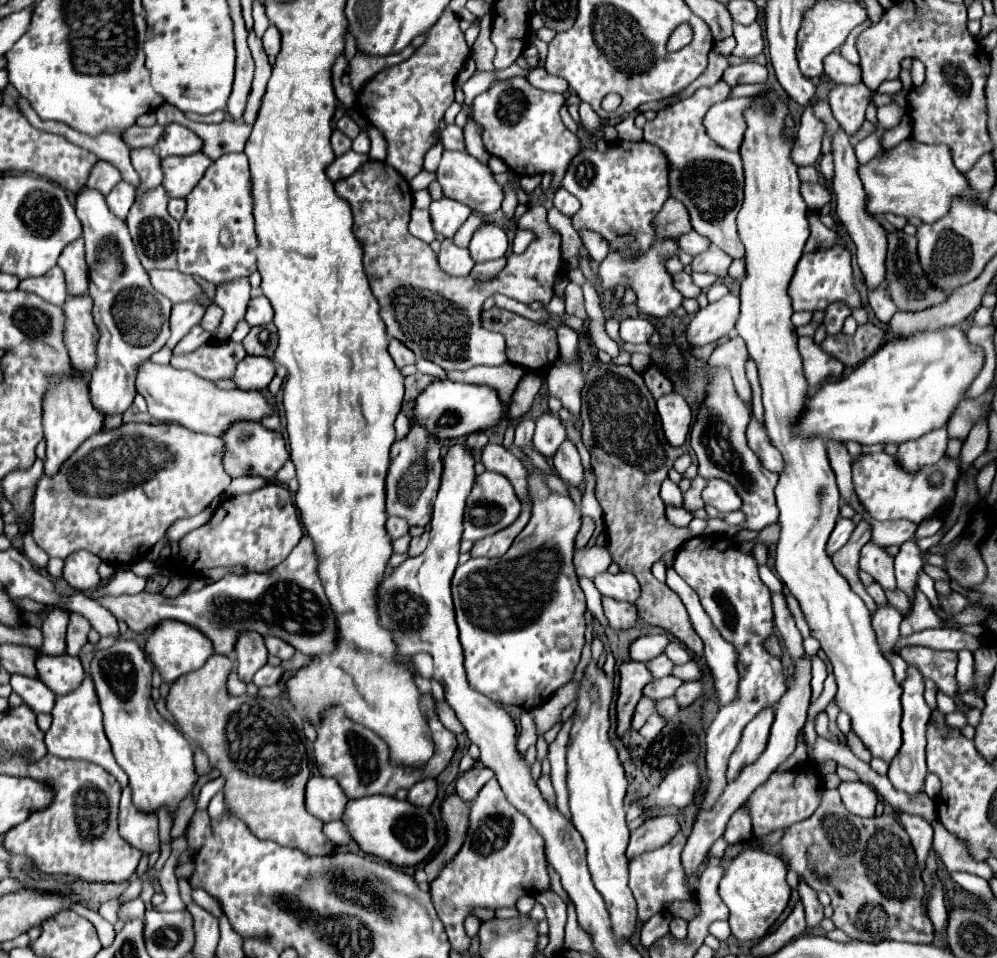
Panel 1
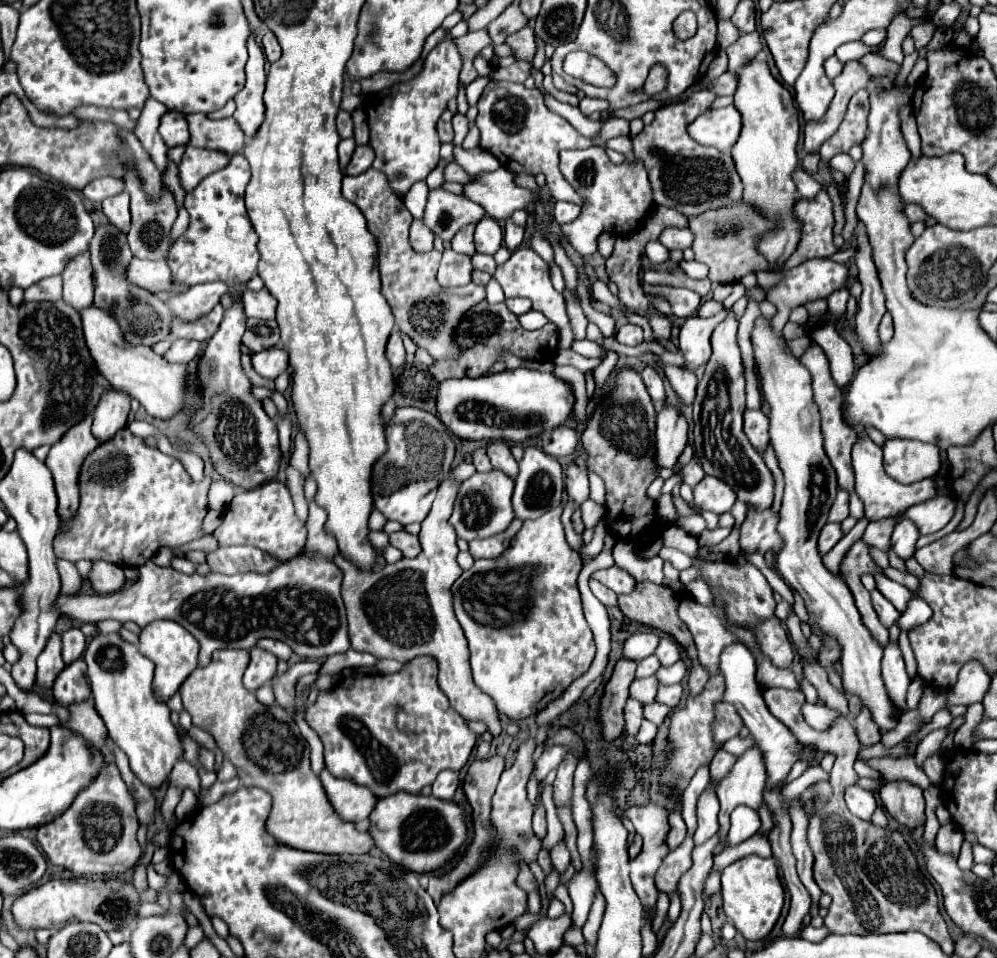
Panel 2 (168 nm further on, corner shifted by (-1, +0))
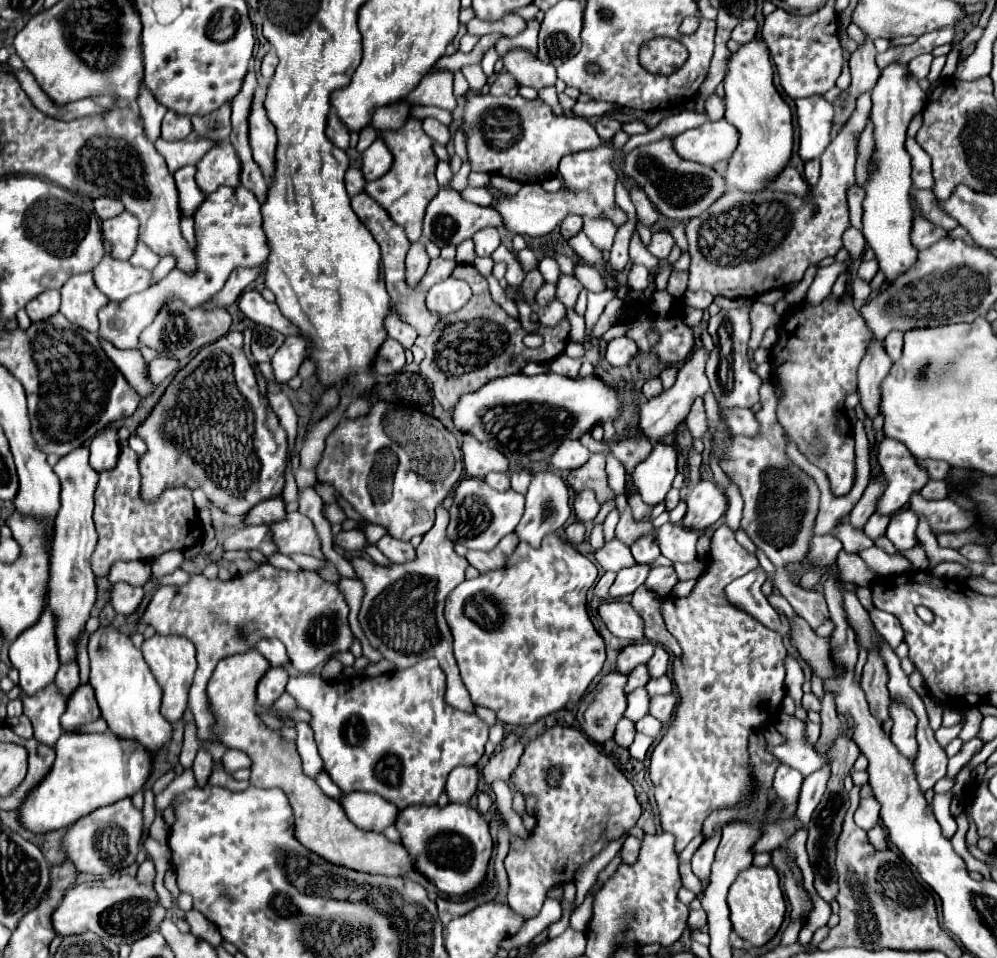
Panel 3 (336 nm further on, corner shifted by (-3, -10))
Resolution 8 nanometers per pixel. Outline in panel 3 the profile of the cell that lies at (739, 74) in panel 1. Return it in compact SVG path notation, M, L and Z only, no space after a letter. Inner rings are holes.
M716 92L710 94L704 102L704 110L708 112L710 120L720 120L724 116L724 98L720 98Z

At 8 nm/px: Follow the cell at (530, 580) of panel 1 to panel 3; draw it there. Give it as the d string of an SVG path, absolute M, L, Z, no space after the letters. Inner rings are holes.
M548 534L548 538L544 538L544 542L538 548L528 546L528 542L520 542L502 570L484 572L474 580L464 580L460 586L456 586L450 592L448 604L446 604L446 620L448 620L448 626L450 626L452 636L454 636L454 656L456 656L460 674L462 674L462 682L464 682L466 690L470 692L470 698L476 706L484 706L484 708L494 710L496 718L504 724L530 726L536 720L546 718L548 714L566 708L568 702L578 702L582 698L582 694L590 686L592 678L602 670L602 664L606 660L604 640L594 630L590 616L588 616L588 610L586 610L586 594L588 594L588 588L594 584L596 576L598 576L598 568L588 558L584 558L580 552L576 552L572 544L560 540L556 534Z

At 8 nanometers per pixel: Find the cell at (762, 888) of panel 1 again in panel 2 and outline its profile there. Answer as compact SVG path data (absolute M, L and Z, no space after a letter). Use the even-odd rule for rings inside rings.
M746 856L724 868L722 872L722 896L724 896L724 912L732 920L738 932L744 934L746 940L764 938L776 924L780 910L784 906L784 888L778 878L776 860Z

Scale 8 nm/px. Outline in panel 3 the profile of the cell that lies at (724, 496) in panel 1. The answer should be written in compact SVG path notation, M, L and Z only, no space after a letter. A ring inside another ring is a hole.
M700 480L694 486L694 490L688 494L686 504L688 504L688 512L682 524L692 530L702 530L712 526L726 514L728 498L724 490L720 490L714 482Z

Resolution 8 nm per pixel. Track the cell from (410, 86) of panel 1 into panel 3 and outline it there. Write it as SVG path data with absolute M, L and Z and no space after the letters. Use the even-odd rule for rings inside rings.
M408 116L406 124L398 130L380 130L380 136L384 136L384 142L388 142L388 150L392 150L394 164L378 180L372 180L366 184L366 192L380 202L380 206L392 216L392 220L400 226L404 226L408 238L416 242L422 236L422 218L426 212L428 202L438 194L440 186L436 182L434 170L438 164L438 158L434 154L434 140L424 134L422 130L422 120Z

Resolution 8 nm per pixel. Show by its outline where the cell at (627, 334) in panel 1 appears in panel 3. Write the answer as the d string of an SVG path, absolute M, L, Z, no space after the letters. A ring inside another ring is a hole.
M614 338L608 342L608 348L606 348L606 360L612 364L612 366L624 366L628 364L634 356L638 354L638 346L636 342L632 342L630 338Z

